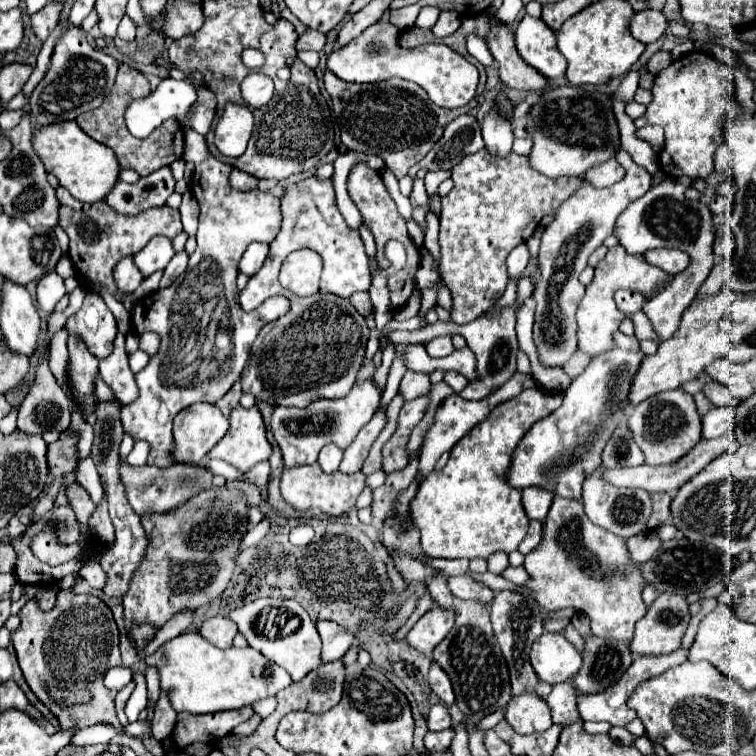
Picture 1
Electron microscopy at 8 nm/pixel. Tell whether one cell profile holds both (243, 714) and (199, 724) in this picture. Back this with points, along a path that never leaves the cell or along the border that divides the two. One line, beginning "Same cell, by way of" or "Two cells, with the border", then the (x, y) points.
Same cell, by way of (208, 722)

